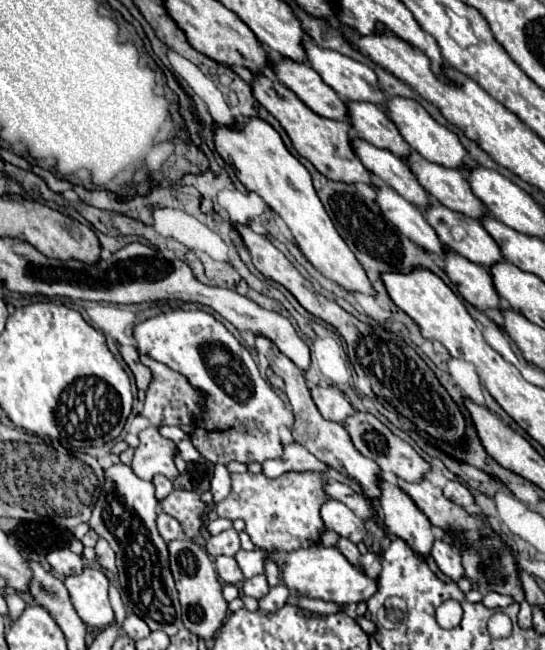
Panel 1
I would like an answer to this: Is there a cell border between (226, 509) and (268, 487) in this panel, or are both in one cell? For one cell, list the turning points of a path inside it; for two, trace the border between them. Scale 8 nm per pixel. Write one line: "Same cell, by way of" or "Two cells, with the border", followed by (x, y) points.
Same cell, by way of (250, 505)

